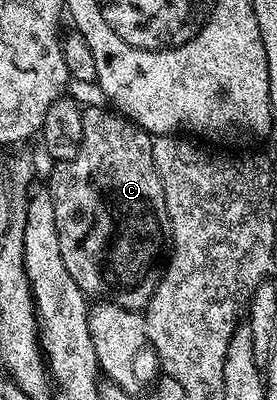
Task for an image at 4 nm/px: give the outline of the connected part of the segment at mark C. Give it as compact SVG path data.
M110 107L83 112L83 144L72 160L61 160L51 172L49 191L56 215L61 256L73 281L88 298L98 298L117 307L146 309L169 256L169 225L165 193L153 164L152 133Z

